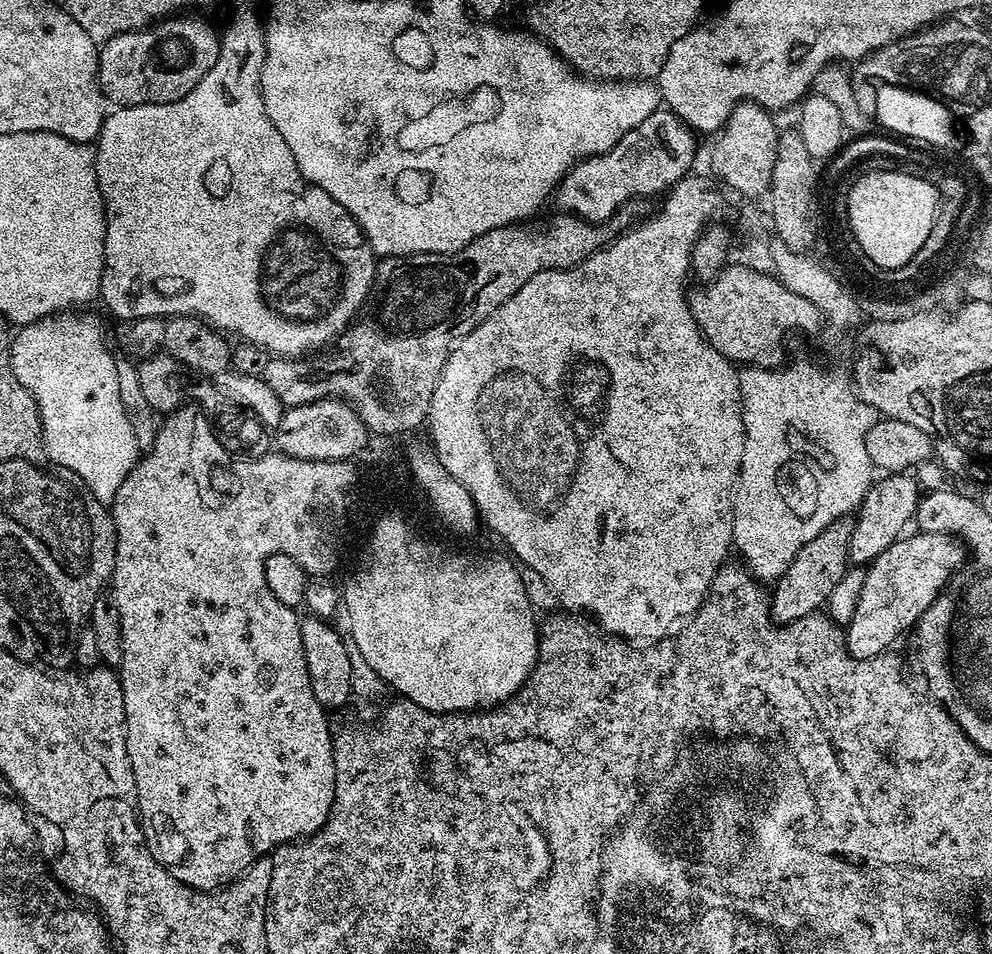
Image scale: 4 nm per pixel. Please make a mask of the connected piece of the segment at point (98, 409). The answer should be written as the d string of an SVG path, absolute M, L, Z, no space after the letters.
M76 310L57 312L54 316L23 325L12 341L12 369L18 382L22 382L22 386L34 394L34 402L38 402L44 448L48 452L49 461L66 466L66 470L74 470L74 474L86 482L90 494L108 506L118 494L122 482L126 482L126 474L130 474L140 459L142 449L136 445L126 410L122 410L122 398L118 395L117 357L112 356L108 349L95 318L80 315L84 314Z

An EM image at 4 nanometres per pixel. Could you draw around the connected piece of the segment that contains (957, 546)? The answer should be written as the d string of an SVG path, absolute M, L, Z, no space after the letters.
M919 530L913 531L913 536L908 536L909 534L901 535L900 539L895 540L890 546L886 546L886 550L882 550L882 554L878 554L878 558L874 558L871 564L867 565L866 571L864 573L864 581L862 582L862 594L858 594L858 606L854 609L854 616L852 621L846 625L846 631L844 632L844 642L848 649L848 655L858 658L859 660L869 660L875 656L883 656L889 651L888 648L900 635L907 633L909 630L915 628L916 623L920 620L920 615L930 607L943 592L945 584L952 579L953 572L957 568L963 565L966 559L966 549L954 536L947 536L946 534L938 534L937 532L922 532Z

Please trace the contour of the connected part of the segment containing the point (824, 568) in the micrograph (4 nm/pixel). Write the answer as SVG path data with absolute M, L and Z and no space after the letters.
M847 519L836 520L794 554L794 562L786 566L780 579L775 581L773 588L776 589L770 592L770 611L775 623L781 625L801 620L819 613L827 605L834 586L842 582L842 574L850 566L848 539L851 533L852 525Z

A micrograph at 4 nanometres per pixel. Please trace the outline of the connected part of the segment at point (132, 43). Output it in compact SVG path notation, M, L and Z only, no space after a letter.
M176 14L136 32L123 32L99 45L100 88L105 101L121 108L139 104L173 104L214 66L220 53L221 33L200 14Z

